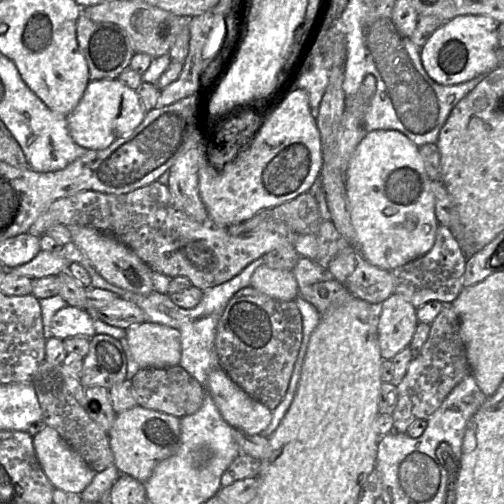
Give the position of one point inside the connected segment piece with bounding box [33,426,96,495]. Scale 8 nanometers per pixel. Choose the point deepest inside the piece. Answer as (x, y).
(66, 470)

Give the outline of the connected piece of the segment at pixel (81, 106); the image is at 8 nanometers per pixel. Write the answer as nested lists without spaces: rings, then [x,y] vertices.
[[[118,78],[91,80],[80,102],[67,116],[67,124],[76,144],[86,150],[103,150],[137,128],[146,113],[136,90]]]

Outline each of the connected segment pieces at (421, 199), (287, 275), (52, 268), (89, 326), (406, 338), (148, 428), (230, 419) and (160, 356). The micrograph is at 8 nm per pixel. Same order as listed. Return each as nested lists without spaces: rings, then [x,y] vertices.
[[[397,130],[367,132],[345,173],[357,250],[371,265],[391,272],[423,256],[433,246],[439,222],[419,147]]]
[[[260,265],[253,273],[250,287],[281,301],[294,300],[299,295],[298,284],[291,270]]]
[[[39,251],[28,263],[8,269],[17,275],[27,276],[31,279],[40,279],[52,275],[58,275],[67,270],[69,262],[61,253]]]
[[[66,305],[53,316],[51,332],[62,340],[78,336],[92,338],[96,334],[93,321],[92,315],[85,309]]]
[[[393,292],[382,302],[377,333],[384,360],[392,360],[409,345],[417,324],[416,308],[402,295]]]
[[[141,406],[116,414],[107,433],[114,456],[114,465],[122,475],[129,475],[145,483],[155,467],[175,453],[180,439],[179,418]]]
[[[221,368],[210,372],[207,390],[223,420],[248,435],[260,435],[270,424],[272,412],[239,388]]]
[[[145,321],[125,331],[133,358],[141,369],[168,368],[179,364],[181,342],[177,329]]]

